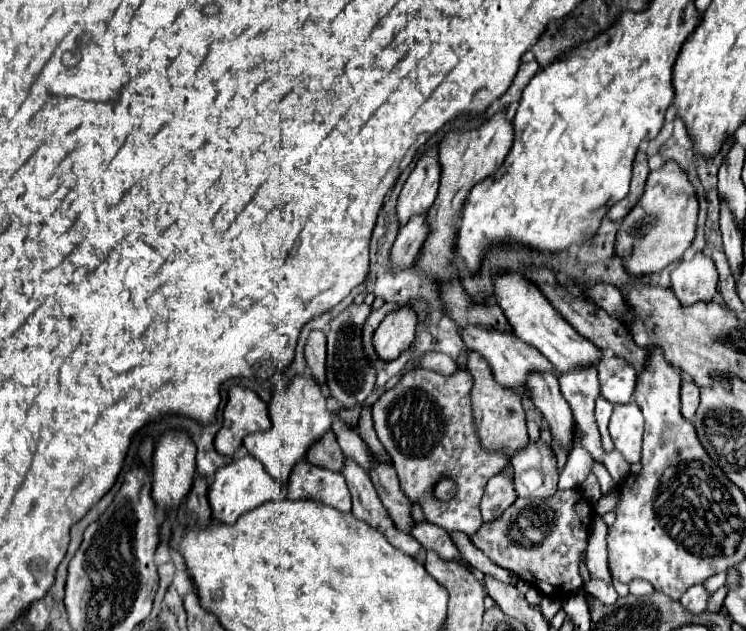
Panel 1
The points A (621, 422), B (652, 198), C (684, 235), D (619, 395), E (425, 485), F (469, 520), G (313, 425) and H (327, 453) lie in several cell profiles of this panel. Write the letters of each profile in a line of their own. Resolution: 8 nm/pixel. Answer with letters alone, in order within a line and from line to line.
A
B C
D
E F
G
H

